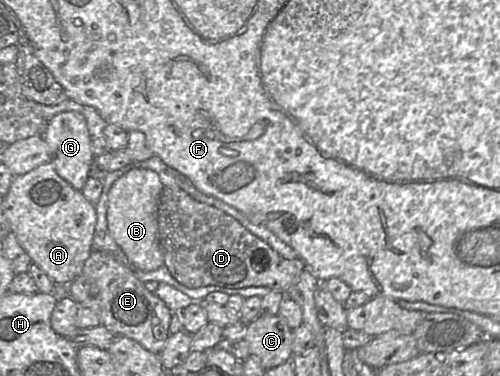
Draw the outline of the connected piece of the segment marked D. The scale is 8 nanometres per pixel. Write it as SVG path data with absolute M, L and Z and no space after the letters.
M175 186L163 188L158 207L158 229L160 245L164 254L164 266L176 281L188 288L205 286L218 286L224 289L267 287L286 294L299 275L307 269L301 259L283 258L269 244L252 234L233 217L195 200Z

